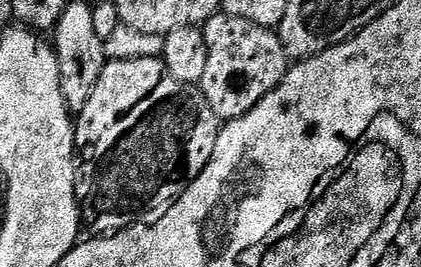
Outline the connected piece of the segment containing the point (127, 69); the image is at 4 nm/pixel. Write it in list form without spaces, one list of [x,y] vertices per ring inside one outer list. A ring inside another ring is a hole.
[[[159,56],[140,57],[136,59],[117,58],[111,62],[106,61],[101,67],[100,77],[93,92],[78,111],[79,120],[83,124],[96,124],[110,137],[122,139],[125,137],[129,120],[136,105],[150,99],[149,92],[160,82],[163,74],[166,75],[164,62]],[[107,130],[107,131],[103,131]]]

